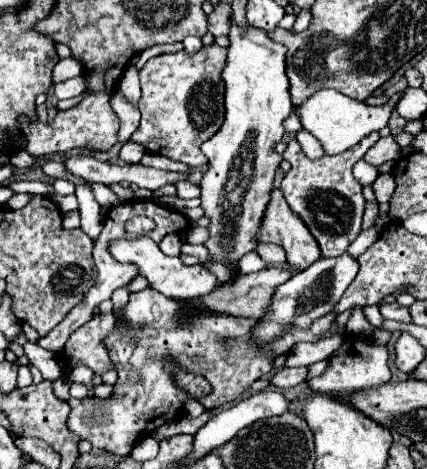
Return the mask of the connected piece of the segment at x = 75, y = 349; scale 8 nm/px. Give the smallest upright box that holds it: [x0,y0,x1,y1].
[64,313,116,375]

